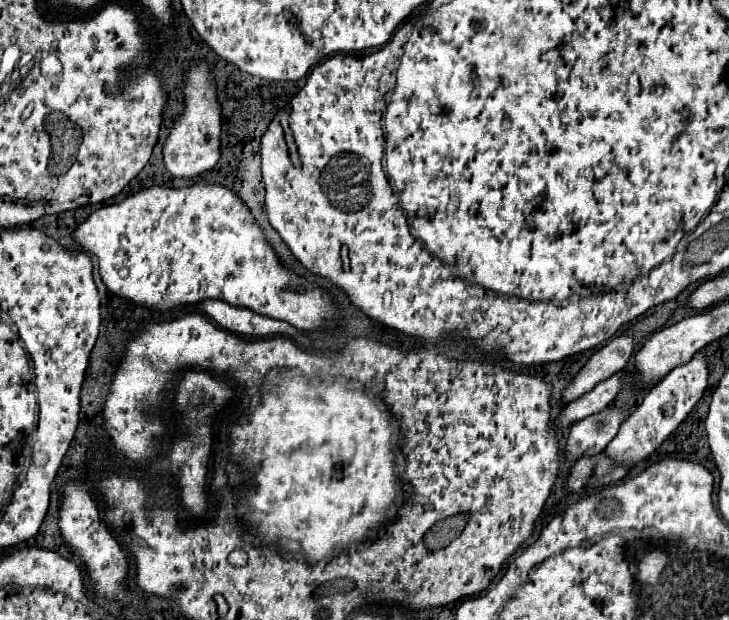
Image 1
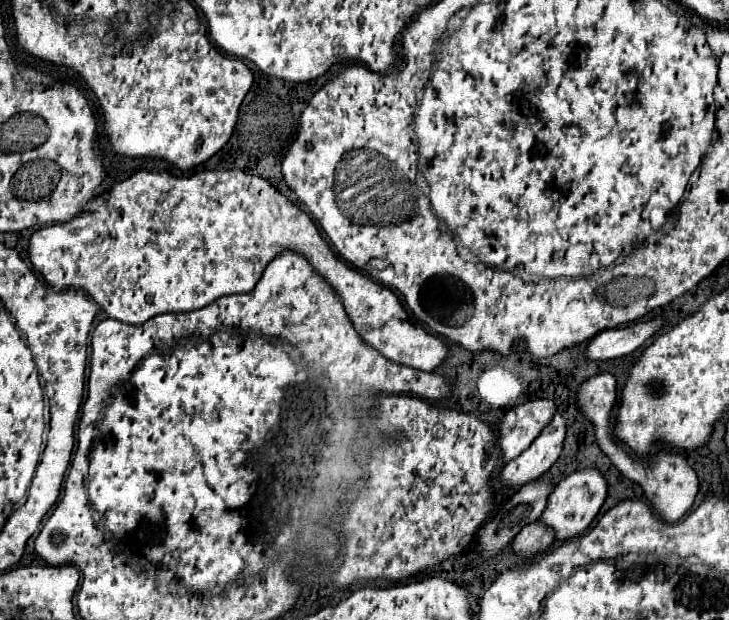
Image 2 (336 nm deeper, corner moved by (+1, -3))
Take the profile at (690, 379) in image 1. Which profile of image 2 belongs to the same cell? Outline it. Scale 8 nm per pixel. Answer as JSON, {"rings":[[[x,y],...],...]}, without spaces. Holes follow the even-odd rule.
{"rings":[[[595,465],[579,469],[557,483],[555,491],[549,497],[547,509],[541,515],[541,521],[555,529],[557,539],[571,539],[573,535],[581,535],[591,525],[591,521],[597,517],[601,505],[605,503],[605,497],[607,497],[605,475]]]}

